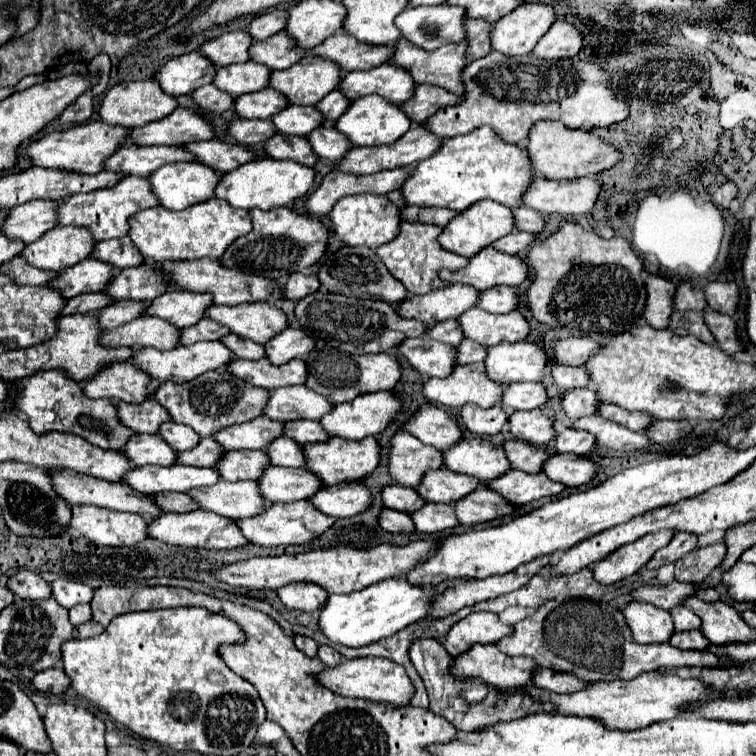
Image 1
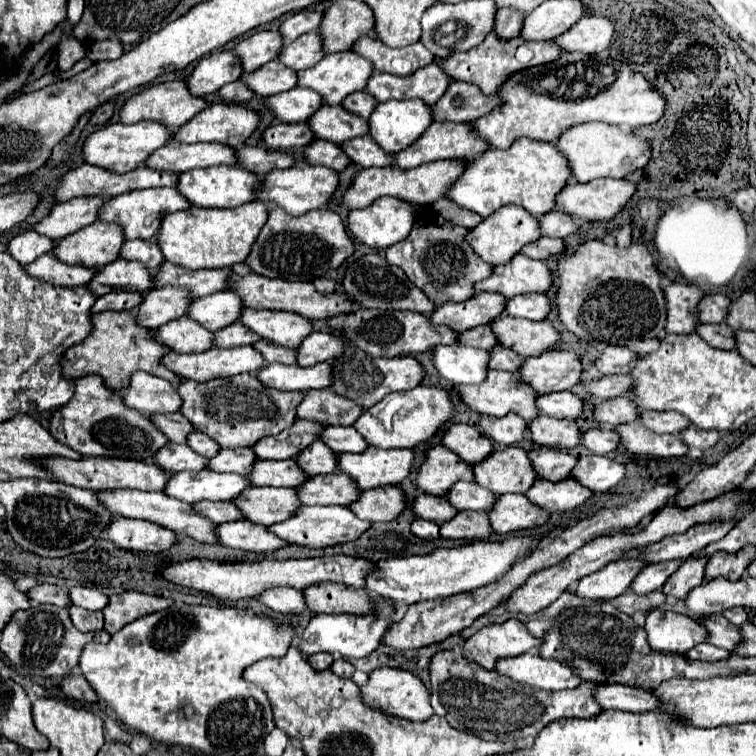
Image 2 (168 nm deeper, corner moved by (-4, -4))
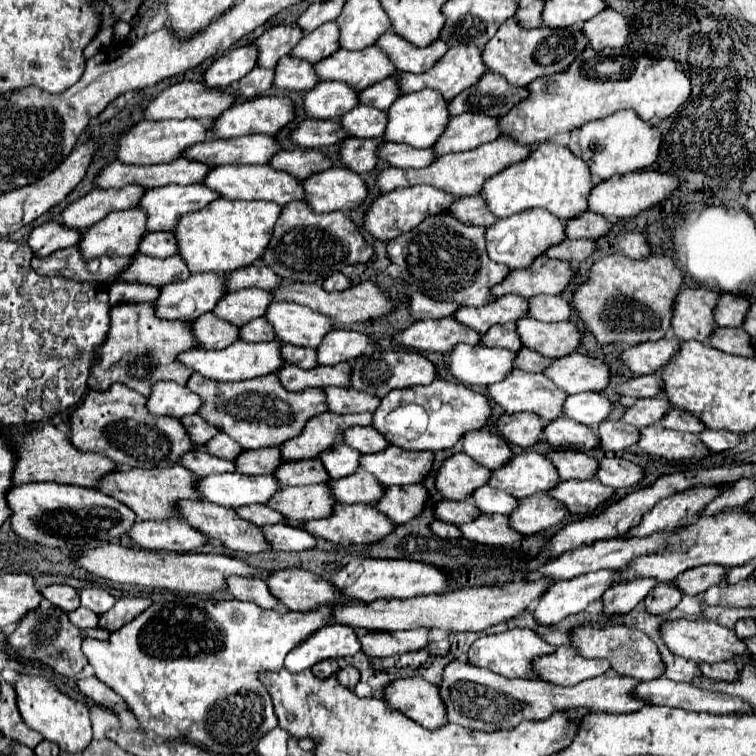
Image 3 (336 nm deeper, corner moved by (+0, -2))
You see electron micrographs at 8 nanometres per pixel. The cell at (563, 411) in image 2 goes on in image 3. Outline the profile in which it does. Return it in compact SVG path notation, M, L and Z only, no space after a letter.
M583 392L567 396L563 402L563 416L581 424L599 424L611 410L611 402L597 392Z

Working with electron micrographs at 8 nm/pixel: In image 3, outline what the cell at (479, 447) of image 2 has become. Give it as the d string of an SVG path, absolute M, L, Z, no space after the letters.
M489 430L467 432L463 436L463 450L477 464L481 464L489 470L495 470L497 466L503 466L513 456L505 438L489 432Z

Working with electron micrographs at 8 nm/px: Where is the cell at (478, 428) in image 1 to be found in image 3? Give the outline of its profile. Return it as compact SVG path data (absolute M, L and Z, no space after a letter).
M517 412L517 414L503 414L495 426L507 442L527 448L539 440L539 434L545 424L541 422L541 418L535 418L535 414Z

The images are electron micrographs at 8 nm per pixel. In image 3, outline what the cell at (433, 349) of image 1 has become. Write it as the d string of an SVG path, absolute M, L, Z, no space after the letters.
M457 344L449 352L449 372L461 384L489 386L505 378L513 368L513 358L515 354L505 348Z

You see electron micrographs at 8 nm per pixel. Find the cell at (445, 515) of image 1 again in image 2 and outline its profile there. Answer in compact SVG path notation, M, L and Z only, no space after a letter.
M459 512L451 522L441 524L441 536L453 540L487 540L493 534L487 512Z

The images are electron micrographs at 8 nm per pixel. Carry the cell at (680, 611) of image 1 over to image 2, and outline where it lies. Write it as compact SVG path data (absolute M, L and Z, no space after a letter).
M717 614L717 616L711 616L707 620L701 620L701 624L707 628L709 642L713 646L725 648L729 654L733 654L733 650L741 642L741 628L739 626L729 624L729 620L725 620L723 614Z

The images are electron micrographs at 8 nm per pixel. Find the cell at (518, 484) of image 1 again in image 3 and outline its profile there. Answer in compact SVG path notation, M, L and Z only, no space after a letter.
M561 480L557 486L547 490L551 498L561 502L571 514L591 514L605 504L615 490L601 486L593 480Z

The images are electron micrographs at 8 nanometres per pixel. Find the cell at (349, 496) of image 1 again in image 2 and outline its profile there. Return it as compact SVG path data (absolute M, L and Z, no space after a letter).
M381 486L365 490L361 492L361 498L349 508L363 520L389 522L405 510L405 492L399 486Z

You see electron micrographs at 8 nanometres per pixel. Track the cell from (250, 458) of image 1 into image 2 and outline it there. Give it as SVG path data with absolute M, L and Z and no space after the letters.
M257 460L249 474L257 486L301 486L309 480L309 474L297 464L297 460Z

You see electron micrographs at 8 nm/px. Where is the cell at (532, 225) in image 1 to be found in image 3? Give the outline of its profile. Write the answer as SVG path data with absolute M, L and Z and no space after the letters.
M587 212L565 220L565 234L569 238L599 238L611 230L611 222L599 214Z

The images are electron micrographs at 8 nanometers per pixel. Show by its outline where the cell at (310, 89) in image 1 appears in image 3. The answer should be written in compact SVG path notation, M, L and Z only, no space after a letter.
M367 46L363 50L339 48L335 54L315 64L315 74L319 80L345 82L357 92L395 72L397 70L393 70L389 58L385 58L377 46Z

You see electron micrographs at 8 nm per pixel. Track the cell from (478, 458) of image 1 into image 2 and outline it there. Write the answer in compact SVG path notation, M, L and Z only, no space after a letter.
M507 446L493 452L487 460L473 466L475 482L497 496L501 494L525 494L533 480L539 478L533 462L521 446Z

